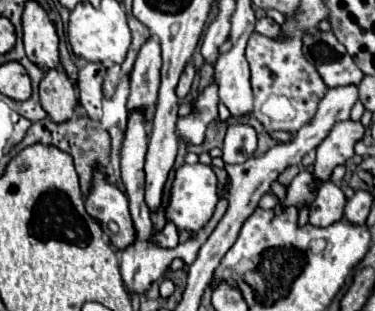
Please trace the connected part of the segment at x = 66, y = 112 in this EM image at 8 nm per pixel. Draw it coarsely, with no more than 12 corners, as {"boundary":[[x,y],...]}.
{"boundary":[[62,70],[42,78],[40,104],[56,124],[72,118],[78,98]]}

